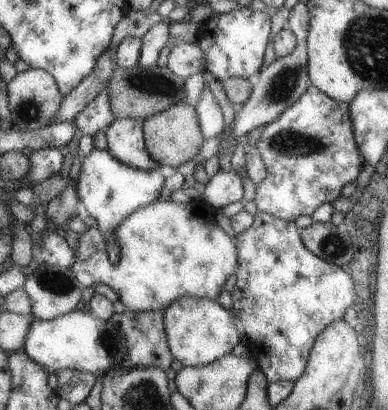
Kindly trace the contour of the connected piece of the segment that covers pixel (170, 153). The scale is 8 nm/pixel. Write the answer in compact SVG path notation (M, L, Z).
M180 102L170 106L168 110L162 110L154 114L143 123L144 136L146 137L147 149L159 166L172 166L178 168L184 162L192 160L204 144L202 126L195 107L188 103Z

